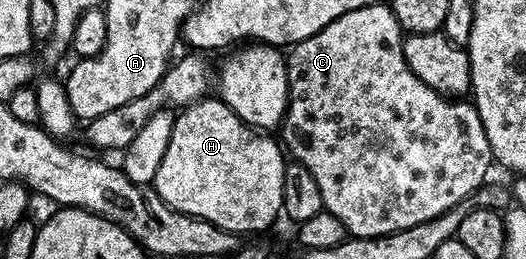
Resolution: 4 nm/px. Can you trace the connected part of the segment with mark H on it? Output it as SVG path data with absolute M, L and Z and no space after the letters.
M204 98L197 101L196 104L190 104L188 108L182 109L182 111L175 116L173 138L169 138L169 150L165 150L165 158L161 158L161 166L157 169L157 174L153 181L155 193L157 193L173 210L213 222L213 226L221 226L226 232L233 232L236 234L244 234L243 232L253 232L251 234L266 233L266 228L269 227L275 219L280 219L283 210L281 182L285 182L285 170L287 169L284 149L281 147L278 139L275 139L276 141L270 140L270 138L267 137L270 135L252 128L251 125L246 124L240 116L233 114L233 110L222 98L211 99L212 98Z

